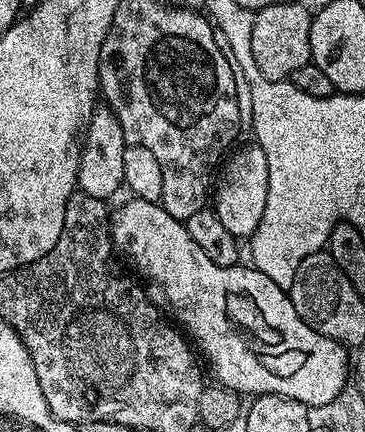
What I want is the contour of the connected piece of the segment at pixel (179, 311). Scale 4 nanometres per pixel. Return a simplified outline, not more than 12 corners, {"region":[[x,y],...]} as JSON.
{"region":[[158,202],[110,214],[114,249],[239,396],[326,408],[347,347],[289,293],[217,266]]}

